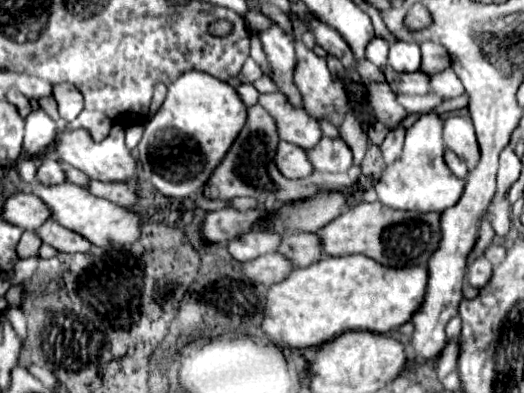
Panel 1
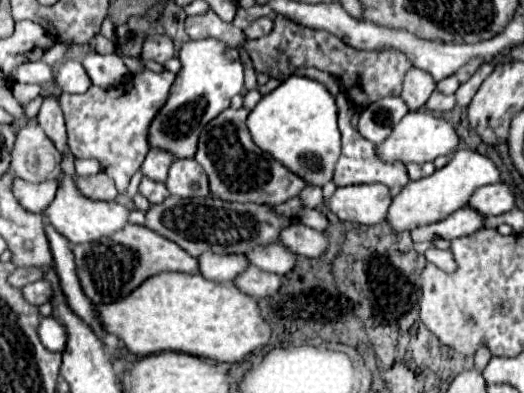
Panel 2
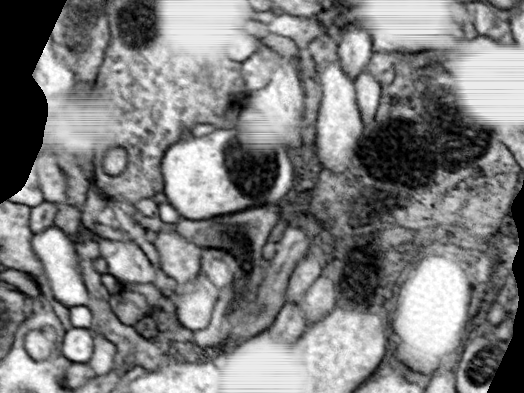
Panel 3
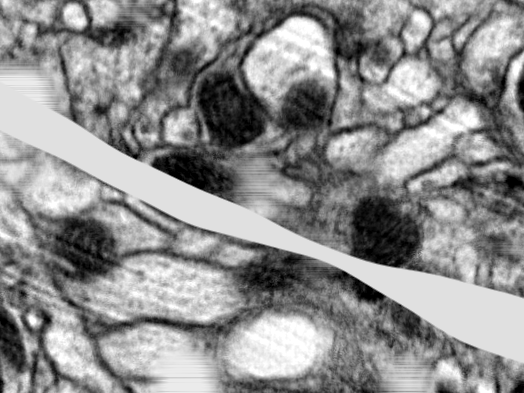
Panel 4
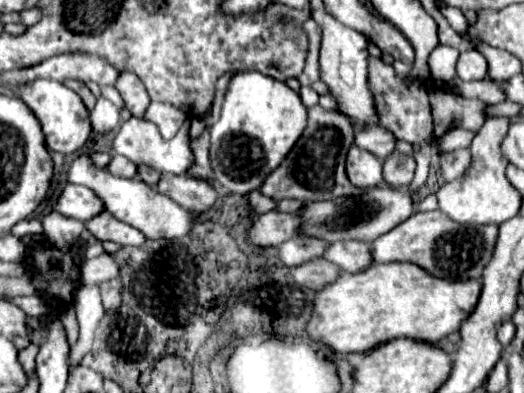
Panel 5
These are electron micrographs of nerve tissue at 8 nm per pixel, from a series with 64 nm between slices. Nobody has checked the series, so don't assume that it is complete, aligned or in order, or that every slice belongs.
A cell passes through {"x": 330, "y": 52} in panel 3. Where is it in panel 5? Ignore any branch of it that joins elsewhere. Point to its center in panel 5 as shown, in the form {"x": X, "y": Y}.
{"x": 121, "y": 167}

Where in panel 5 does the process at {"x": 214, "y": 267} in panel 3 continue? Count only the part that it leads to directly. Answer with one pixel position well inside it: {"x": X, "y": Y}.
{"x": 363, "y": 169}

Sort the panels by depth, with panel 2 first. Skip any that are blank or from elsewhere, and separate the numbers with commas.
2, 4, 5, 1, 3

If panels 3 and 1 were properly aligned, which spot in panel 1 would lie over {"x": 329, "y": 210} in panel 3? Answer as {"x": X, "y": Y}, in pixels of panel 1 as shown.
{"x": 190, "y": 245}

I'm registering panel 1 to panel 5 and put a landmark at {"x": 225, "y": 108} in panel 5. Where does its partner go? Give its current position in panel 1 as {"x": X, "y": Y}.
{"x": 161, "y": 108}

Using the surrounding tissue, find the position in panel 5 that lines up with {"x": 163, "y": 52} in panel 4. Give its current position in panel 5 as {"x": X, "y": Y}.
{"x": 383, "y": 98}

